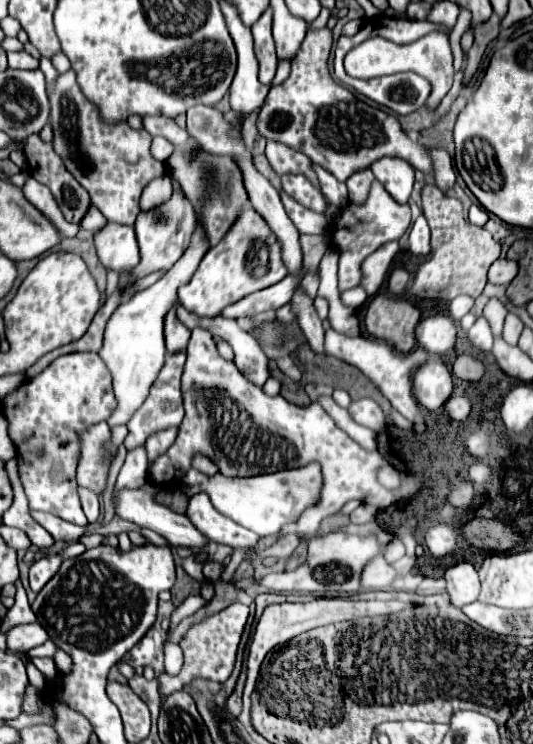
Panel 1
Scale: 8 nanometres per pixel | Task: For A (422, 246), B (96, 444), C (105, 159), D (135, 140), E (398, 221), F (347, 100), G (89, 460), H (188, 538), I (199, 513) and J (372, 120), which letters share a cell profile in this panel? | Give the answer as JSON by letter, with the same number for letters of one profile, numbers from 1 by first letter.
{"A":1,"B":2,"C":3,"D":3,"E":4,"F":5,"G":2,"H":6,"I":7,"J":5}

